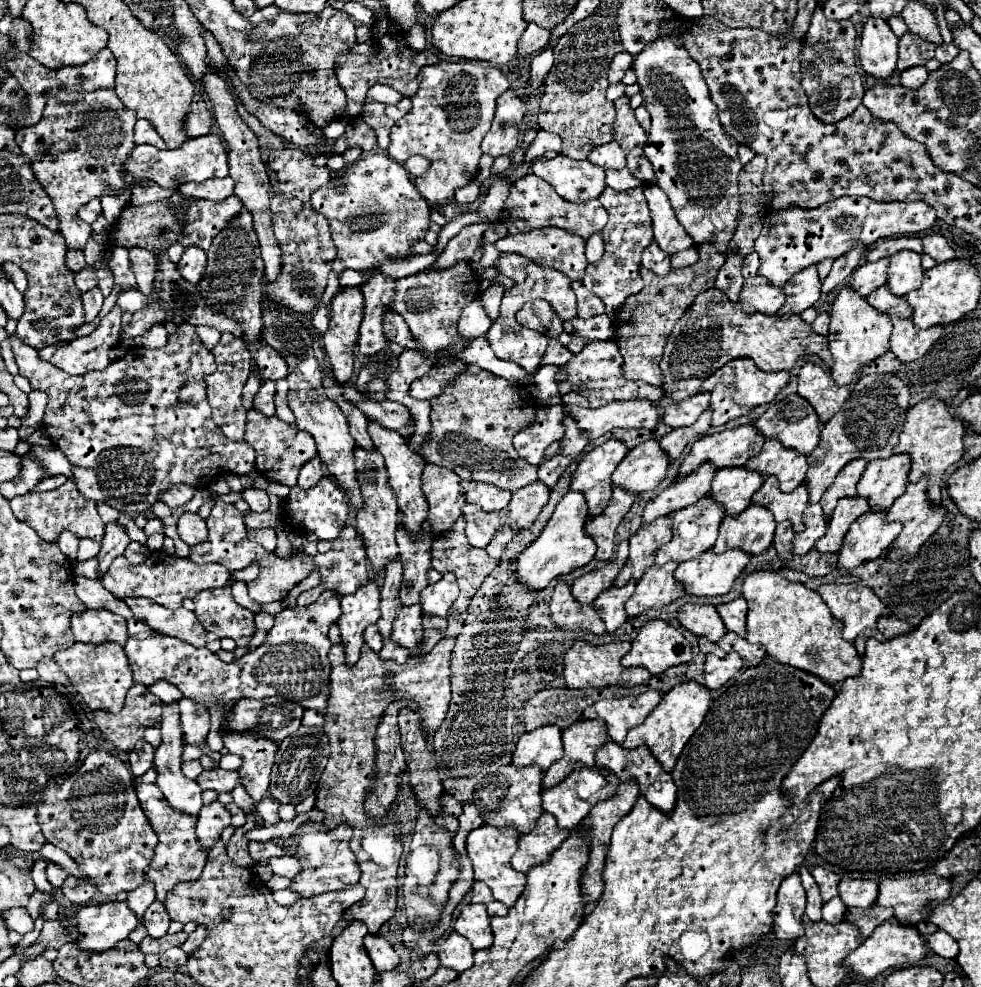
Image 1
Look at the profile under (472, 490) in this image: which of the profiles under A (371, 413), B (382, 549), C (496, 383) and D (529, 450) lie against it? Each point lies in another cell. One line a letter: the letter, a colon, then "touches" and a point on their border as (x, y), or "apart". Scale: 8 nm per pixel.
A: apart
B: apart
C: touches (488, 483)
D: apart

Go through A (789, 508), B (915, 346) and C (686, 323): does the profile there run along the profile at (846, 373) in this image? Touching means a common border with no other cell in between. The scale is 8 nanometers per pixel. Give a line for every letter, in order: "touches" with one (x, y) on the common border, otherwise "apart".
A: apart
B: touches (890, 333)
C: touches (829, 351)

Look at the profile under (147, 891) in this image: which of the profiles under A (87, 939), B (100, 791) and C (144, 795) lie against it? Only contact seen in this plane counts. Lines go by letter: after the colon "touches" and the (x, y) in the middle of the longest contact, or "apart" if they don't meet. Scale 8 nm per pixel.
A: touches (133, 910)
B: touches (137, 886)
C: touches (154, 886)

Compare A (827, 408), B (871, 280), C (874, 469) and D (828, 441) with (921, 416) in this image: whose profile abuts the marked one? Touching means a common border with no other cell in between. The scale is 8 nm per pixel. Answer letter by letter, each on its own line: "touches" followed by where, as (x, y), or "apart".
A: apart
B: apart
C: touches (910, 462)
D: touches (898, 439)

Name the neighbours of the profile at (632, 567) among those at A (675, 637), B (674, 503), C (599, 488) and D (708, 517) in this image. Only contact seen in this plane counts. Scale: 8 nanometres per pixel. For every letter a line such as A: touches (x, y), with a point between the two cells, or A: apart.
A: apart
B: touches (657, 517)
C: apart
D: touches (667, 542)

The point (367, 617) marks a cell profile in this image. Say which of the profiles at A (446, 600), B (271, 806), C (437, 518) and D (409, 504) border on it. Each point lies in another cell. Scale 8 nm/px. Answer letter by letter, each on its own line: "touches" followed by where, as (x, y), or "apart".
A: apart
B: apart
C: apart
D: apart

